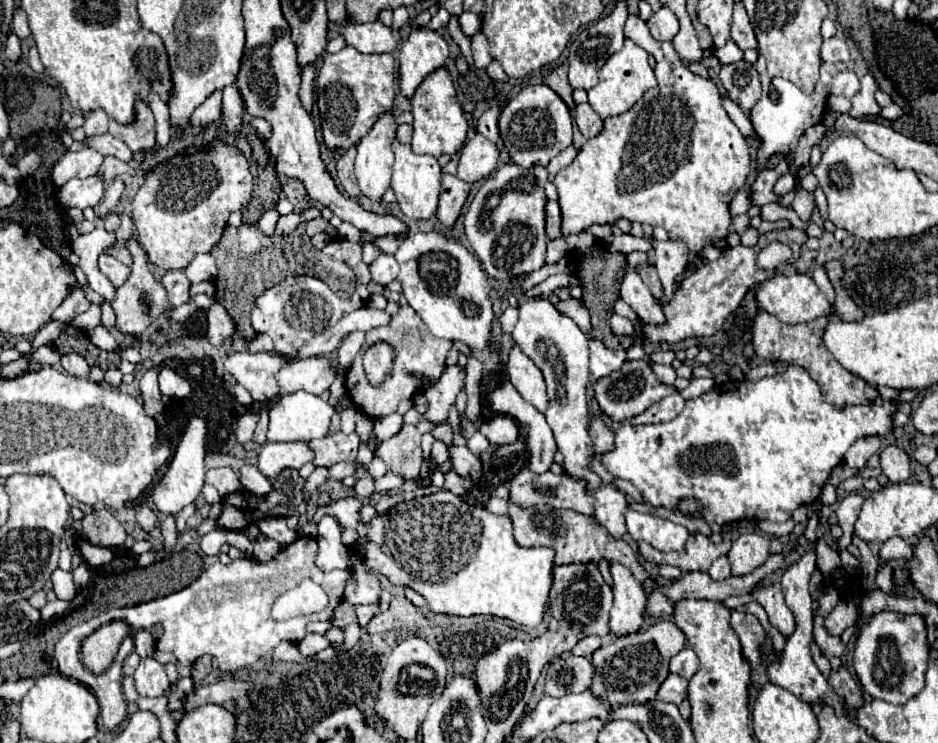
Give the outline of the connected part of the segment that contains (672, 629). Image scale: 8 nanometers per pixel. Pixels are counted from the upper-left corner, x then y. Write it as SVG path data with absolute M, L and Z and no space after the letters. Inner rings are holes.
M661 620L645 630L609 640L591 656L595 666L591 692L595 696L607 698L613 708L621 704L643 704L653 700L661 682L669 676L671 656L685 648L685 640L685 634L671 620Z

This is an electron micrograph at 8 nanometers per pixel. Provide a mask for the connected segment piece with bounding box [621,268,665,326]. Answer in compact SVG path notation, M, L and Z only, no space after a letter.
M633 268L627 270L627 274L621 282L621 298L637 312L637 316L645 324L659 326L665 322L661 302L657 302L653 298L653 294L649 292L649 288L643 284L643 280L639 278L639 274Z

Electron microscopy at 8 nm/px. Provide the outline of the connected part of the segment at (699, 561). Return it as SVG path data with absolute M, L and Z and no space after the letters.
M691 534L683 552L663 552L661 562L677 566L683 572L695 572L695 570L707 572L709 566L713 564L713 560L726 555L731 546L730 540L724 540L715 545L709 540L709 536Z

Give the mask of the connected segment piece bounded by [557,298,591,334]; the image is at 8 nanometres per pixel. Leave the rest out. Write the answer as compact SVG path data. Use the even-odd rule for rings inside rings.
M571 298L571 300L567 300L567 302L559 302L559 304L557 304L557 310L559 310L561 314L565 314L567 318L571 318L573 322L577 322L577 326L581 328L583 334L587 334L587 332L591 330L589 312L587 312L587 308L585 308L585 304L583 304L581 300Z

